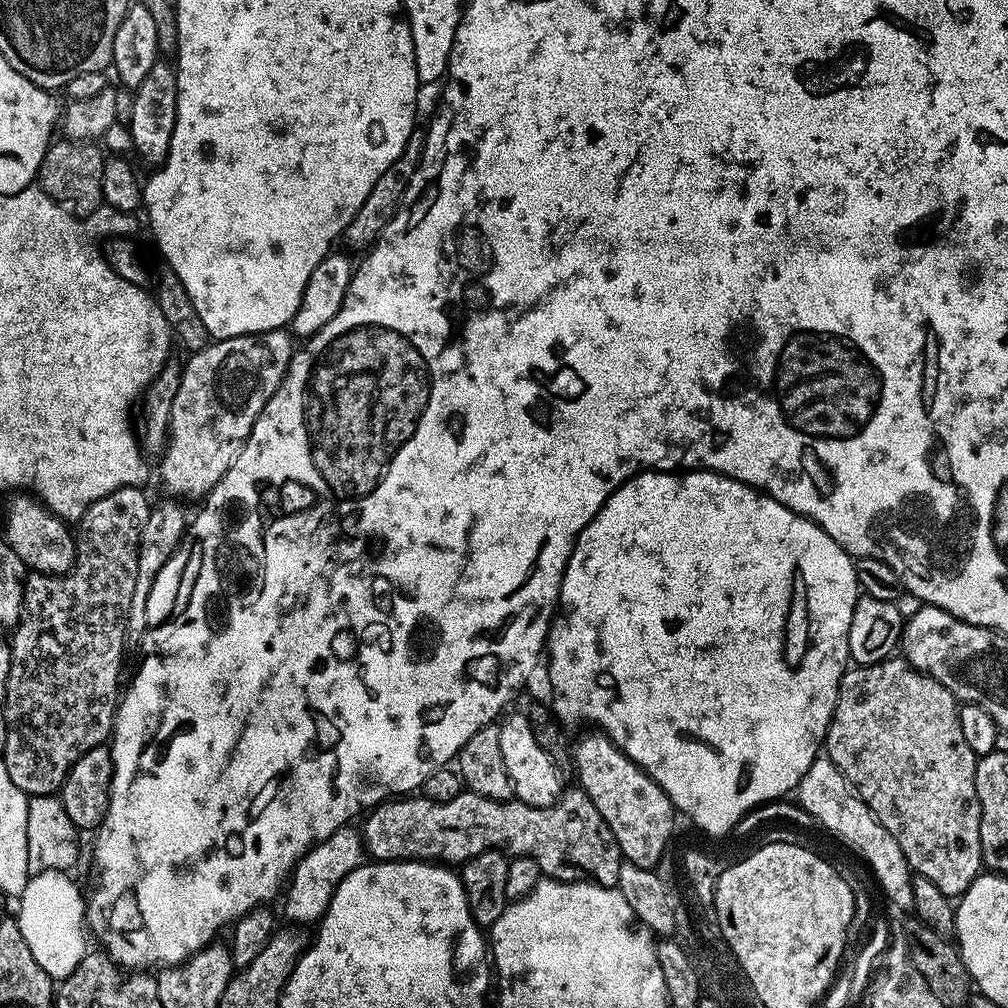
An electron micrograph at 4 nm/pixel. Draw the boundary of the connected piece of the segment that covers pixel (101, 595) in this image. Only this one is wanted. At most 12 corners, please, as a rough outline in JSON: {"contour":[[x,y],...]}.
{"contour":[[150,503],[81,514],[29,571],[2,762],[29,796],[111,737]]}

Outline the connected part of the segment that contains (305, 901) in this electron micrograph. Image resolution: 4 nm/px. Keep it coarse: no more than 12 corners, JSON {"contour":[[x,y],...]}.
{"contour":[[339,828],[296,864],[285,918],[315,925],[342,878],[365,860],[364,837]]}

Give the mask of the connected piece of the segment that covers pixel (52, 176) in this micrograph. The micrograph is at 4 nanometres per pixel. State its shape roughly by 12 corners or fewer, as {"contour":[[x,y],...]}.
{"contour":[[60,138],[42,158],[44,193],[71,216],[101,207],[106,156]]}

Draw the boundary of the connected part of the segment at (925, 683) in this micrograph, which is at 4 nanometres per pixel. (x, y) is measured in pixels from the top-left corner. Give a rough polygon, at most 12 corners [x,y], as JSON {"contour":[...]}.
{"contour":[[849,667],[826,756],[950,898],[981,875],[960,704]]}

